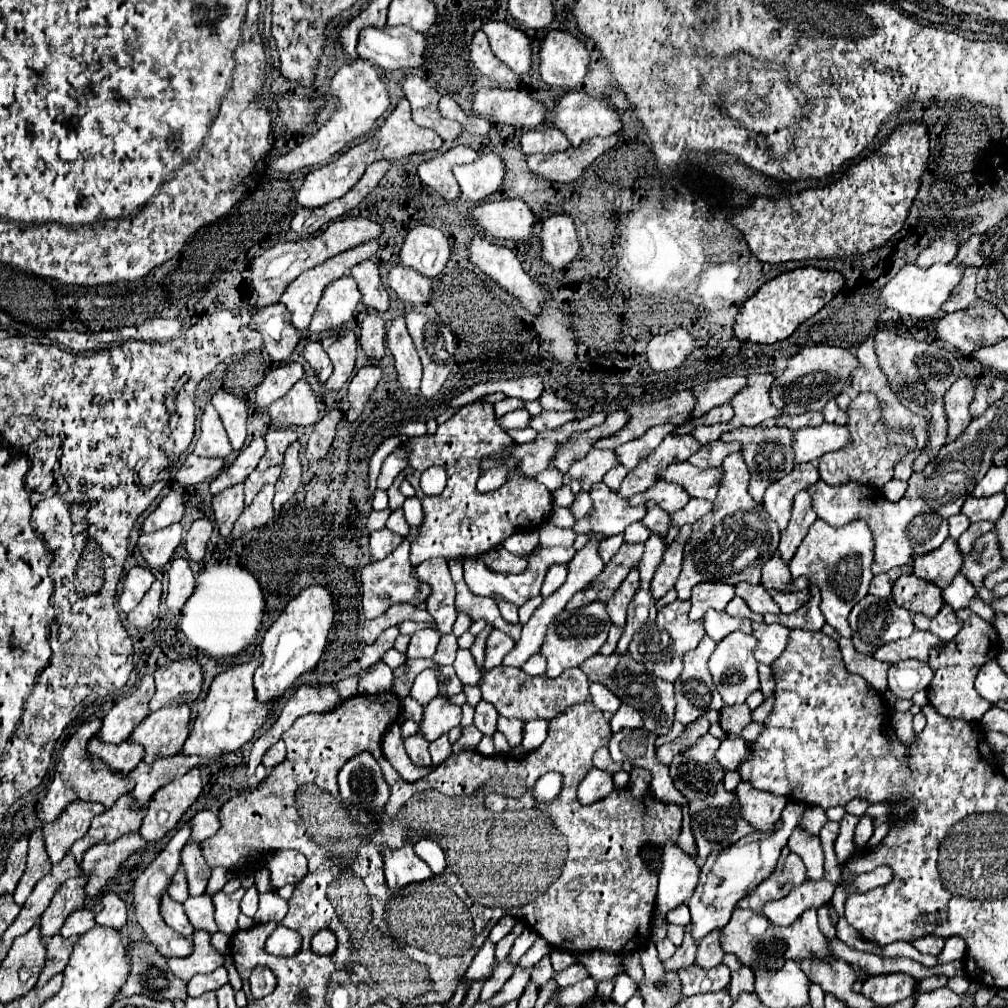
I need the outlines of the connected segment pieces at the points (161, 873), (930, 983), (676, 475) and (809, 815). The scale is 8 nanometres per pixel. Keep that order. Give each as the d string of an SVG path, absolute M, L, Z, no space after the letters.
M185 824L181 830L177 830L177 834L169 840L169 844L165 846L163 852L157 854L157 858L139 874L139 878L135 880L133 884L133 904L135 904L135 914L137 914L137 922L141 924L145 936L149 942L155 944L155 948L165 956L165 958L171 958L171 956L177 956L177 958L185 958L187 954L191 954L193 950L193 942L191 938L185 938L181 934L175 934L175 930L171 930L161 914L159 914L159 900L161 900L161 894L167 890L169 882L171 882L171 876L175 874L175 870L179 868L179 862L181 862L181 850L183 846L187 844L191 836L191 828L189 824Z
M931 976L931 978L925 978L919 986L921 986L921 990L925 992L925 990L933 990L933 988L941 988L941 986L945 986L947 984L947 976Z
M679 462L679 464L667 466L667 470L663 470L663 474L659 474L657 480L665 480L665 482L673 482L677 486L683 486L683 490L687 490L687 494L691 498L705 498L705 500L713 502L717 496L721 476L723 476L721 468L701 470L689 462Z
M809 806L809 808L805 808L803 818L799 820L799 826L801 826L803 830L807 830L811 836L817 836L825 822L827 822L827 818L825 818L823 808L819 808L819 806Z

